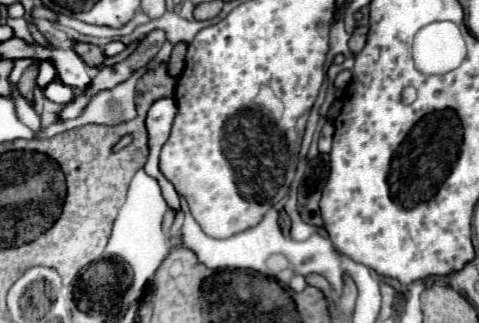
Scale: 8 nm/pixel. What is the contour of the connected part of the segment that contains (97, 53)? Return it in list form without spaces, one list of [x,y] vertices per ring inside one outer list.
[[[75,43],[75,51],[77,51],[77,55],[79,55],[79,57],[89,65],[89,67],[101,69],[103,63],[105,63],[105,53],[103,53],[103,49],[99,49],[97,45]]]

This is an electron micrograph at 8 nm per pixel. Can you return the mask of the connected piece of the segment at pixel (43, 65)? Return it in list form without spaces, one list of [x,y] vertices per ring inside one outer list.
[[[39,61],[39,77],[37,77],[37,83],[39,87],[45,87],[49,85],[53,79],[57,77],[57,71],[55,67],[49,63],[49,61]]]

